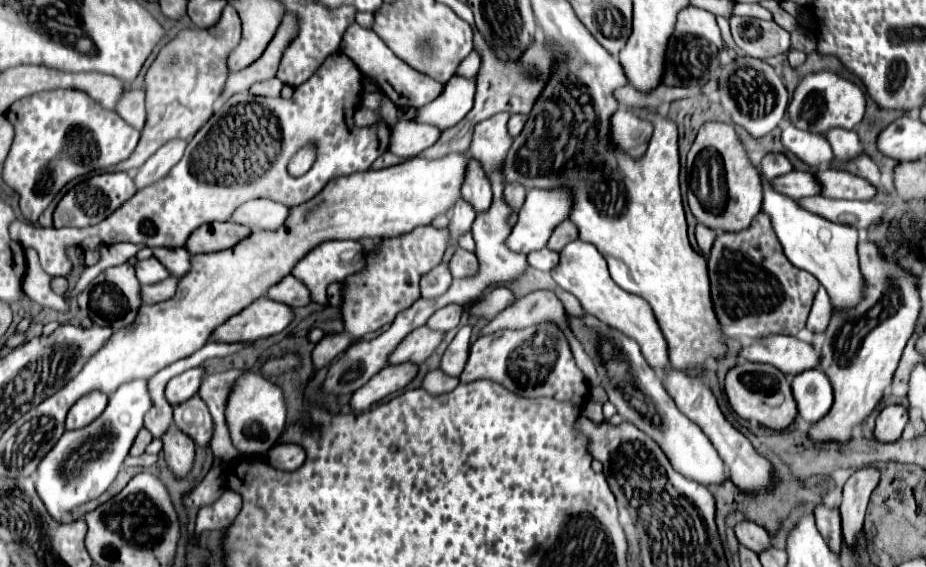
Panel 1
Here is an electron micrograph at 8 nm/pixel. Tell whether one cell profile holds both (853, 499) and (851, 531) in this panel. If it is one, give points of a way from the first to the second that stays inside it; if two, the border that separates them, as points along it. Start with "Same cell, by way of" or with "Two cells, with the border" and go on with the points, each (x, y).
Same cell, by way of (851, 514)

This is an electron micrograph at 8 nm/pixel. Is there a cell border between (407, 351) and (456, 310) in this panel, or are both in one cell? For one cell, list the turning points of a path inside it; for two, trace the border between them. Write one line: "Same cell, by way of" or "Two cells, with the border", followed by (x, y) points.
Two cells, with the border (426, 325), (428, 325), (430, 328), (441, 330), (447, 333)

